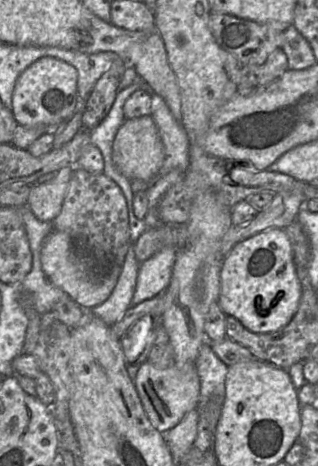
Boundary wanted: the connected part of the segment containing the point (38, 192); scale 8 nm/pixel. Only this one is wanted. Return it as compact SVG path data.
M64 167L55 178L45 184L34 185L30 191L27 207L40 221L52 223L59 214L74 168Z

